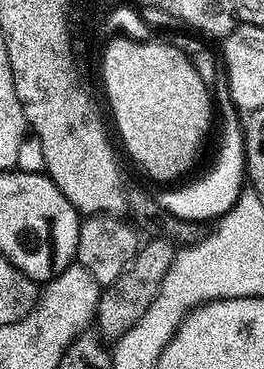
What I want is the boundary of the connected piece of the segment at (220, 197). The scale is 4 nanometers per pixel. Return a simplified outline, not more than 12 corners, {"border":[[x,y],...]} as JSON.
{"border":[[238,135],[222,139],[210,170],[158,204],[186,221],[215,221],[246,186]]}

